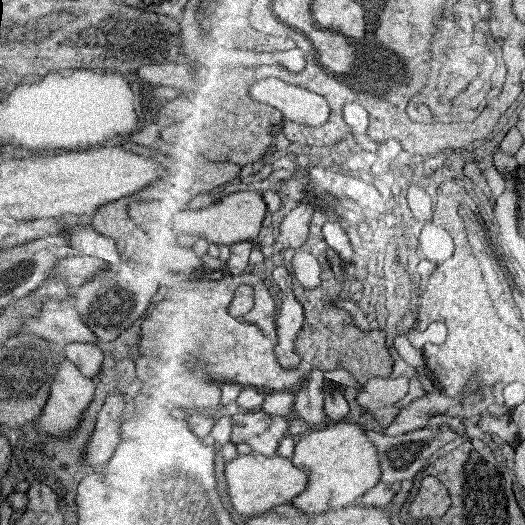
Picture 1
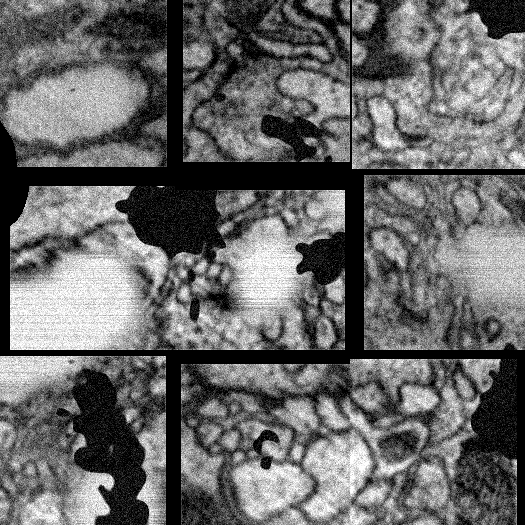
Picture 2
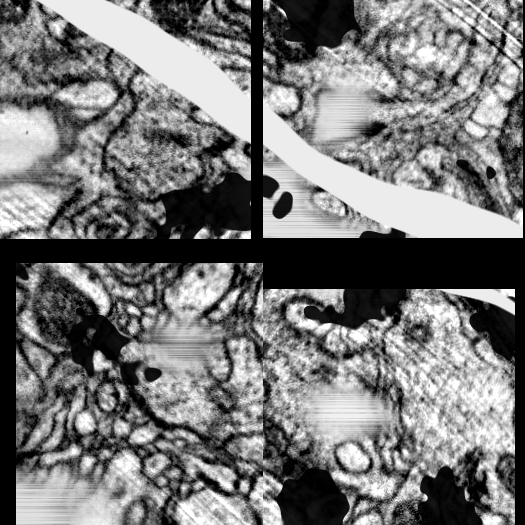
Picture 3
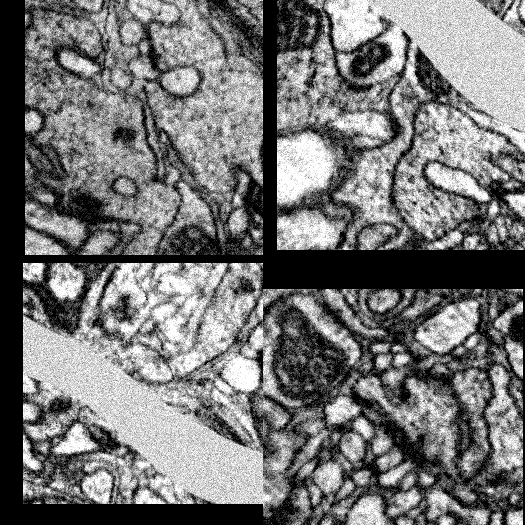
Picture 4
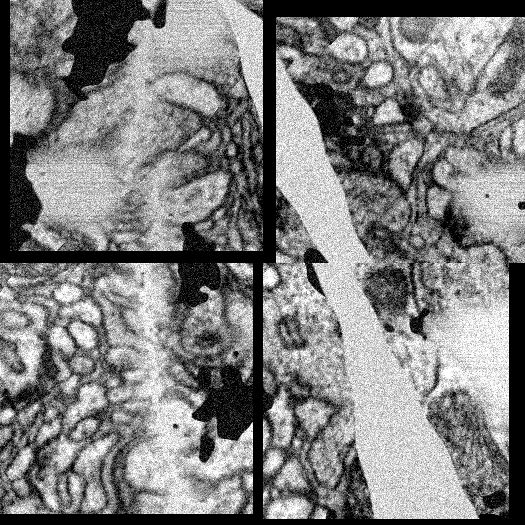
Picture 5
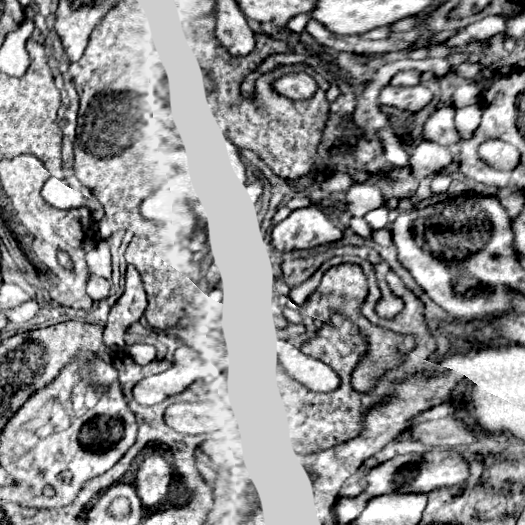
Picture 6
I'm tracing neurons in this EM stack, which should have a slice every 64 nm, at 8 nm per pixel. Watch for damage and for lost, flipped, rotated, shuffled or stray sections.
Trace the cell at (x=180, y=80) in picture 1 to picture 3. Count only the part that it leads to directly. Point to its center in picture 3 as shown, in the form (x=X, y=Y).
(x=96, y=93)

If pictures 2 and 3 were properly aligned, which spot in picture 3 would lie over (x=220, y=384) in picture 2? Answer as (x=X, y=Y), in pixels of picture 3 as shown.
(x=166, y=420)

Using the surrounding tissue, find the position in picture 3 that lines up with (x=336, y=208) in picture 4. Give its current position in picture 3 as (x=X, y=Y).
(x=41, y=185)

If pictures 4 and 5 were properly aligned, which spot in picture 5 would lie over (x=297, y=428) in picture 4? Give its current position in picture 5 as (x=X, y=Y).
(x=28, y=308)

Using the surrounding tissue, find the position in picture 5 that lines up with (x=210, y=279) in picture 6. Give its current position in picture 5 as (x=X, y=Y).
(x=234, y=159)

